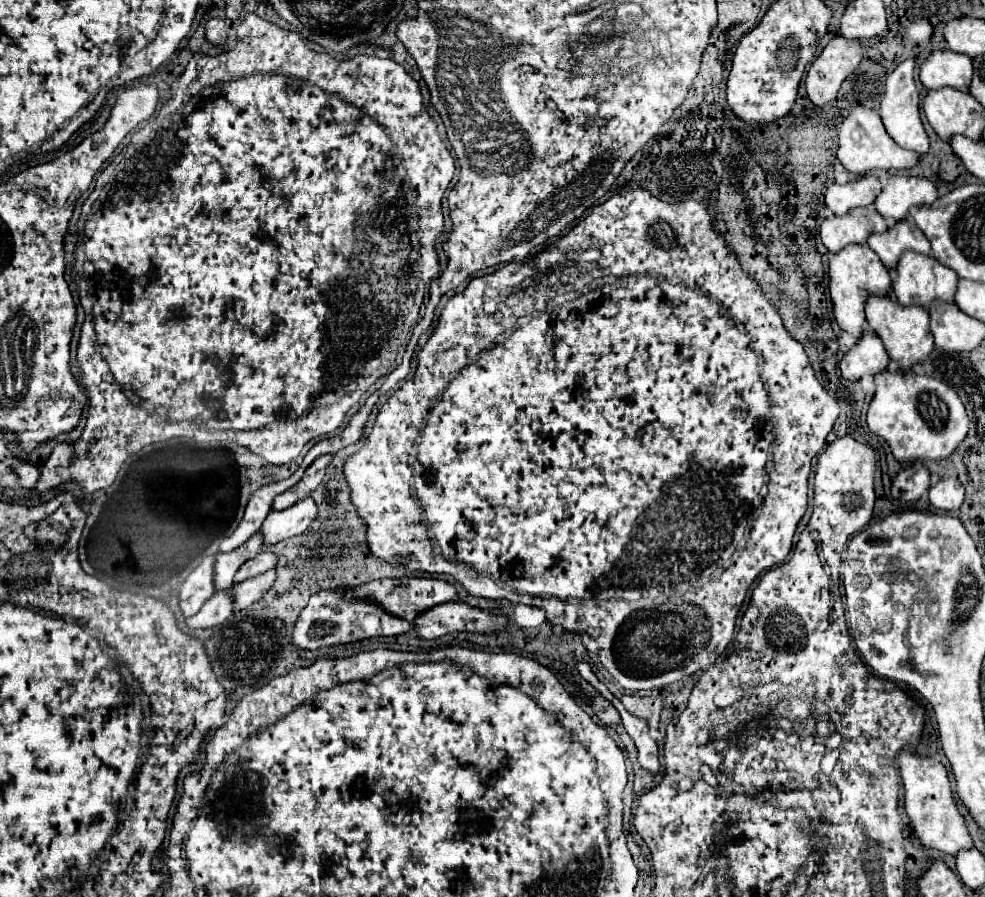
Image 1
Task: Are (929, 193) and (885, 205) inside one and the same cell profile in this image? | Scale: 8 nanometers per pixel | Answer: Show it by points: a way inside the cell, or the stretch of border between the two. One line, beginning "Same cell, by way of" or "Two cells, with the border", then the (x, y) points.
Same cell, by way of (888, 208)

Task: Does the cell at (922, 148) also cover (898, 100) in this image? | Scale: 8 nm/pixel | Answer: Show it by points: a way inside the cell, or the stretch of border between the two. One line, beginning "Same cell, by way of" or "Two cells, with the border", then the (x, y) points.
Same cell, by way of (903, 126)

